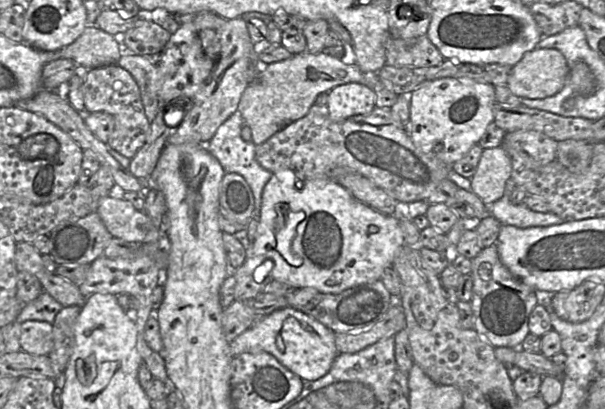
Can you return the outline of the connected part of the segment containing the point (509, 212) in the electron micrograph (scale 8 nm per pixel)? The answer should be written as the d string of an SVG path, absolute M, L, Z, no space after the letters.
M504 194L499 200L486 204L489 213L502 225L513 225L518 228L547 227L565 222L552 212L535 212L524 203L514 204L510 195Z

